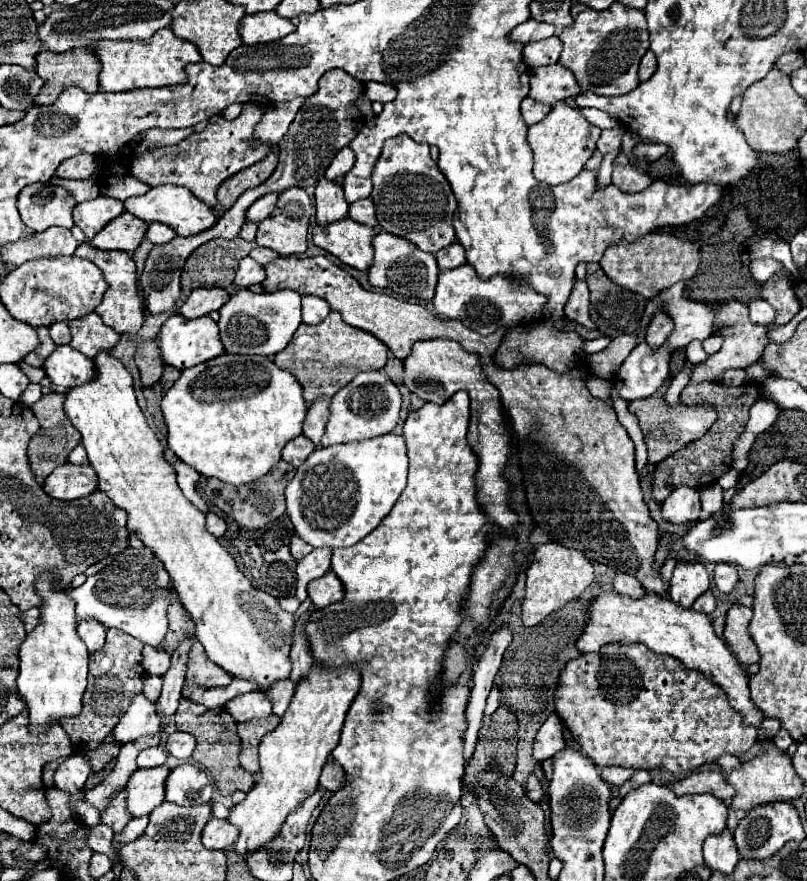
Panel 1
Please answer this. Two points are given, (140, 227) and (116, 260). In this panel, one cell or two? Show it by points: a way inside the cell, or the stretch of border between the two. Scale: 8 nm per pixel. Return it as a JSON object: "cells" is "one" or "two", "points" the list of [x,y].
{"cells":"two","points":[[90,242],[90,245],[93,245],[94,247],[96,247],[96,249],[127,251],[129,254],[131,254]]}

